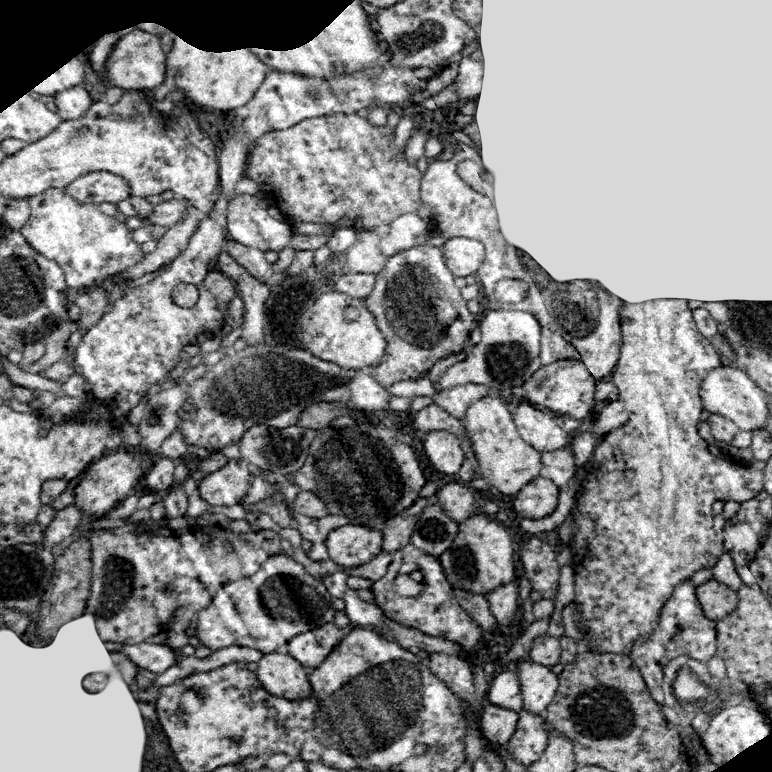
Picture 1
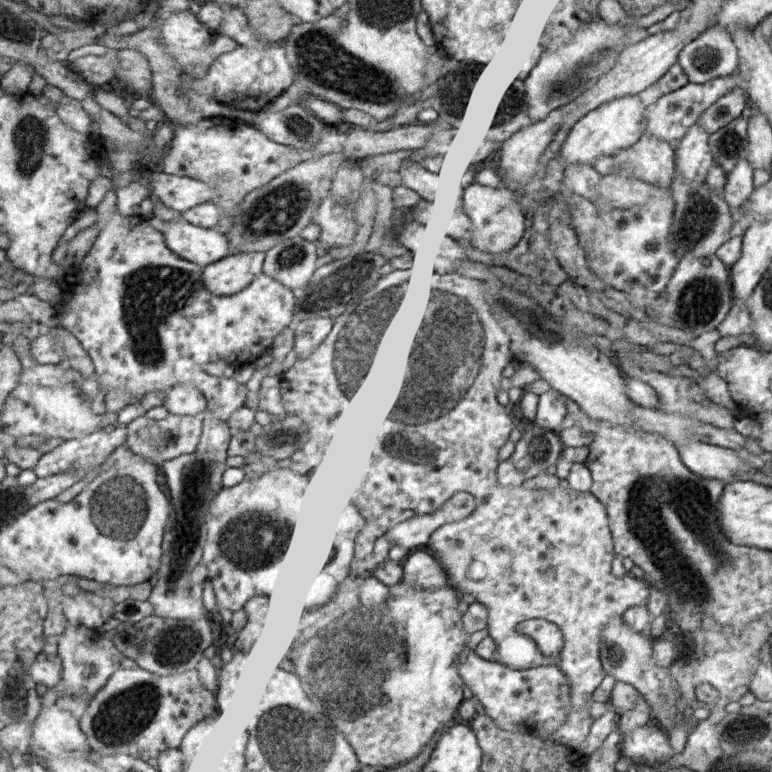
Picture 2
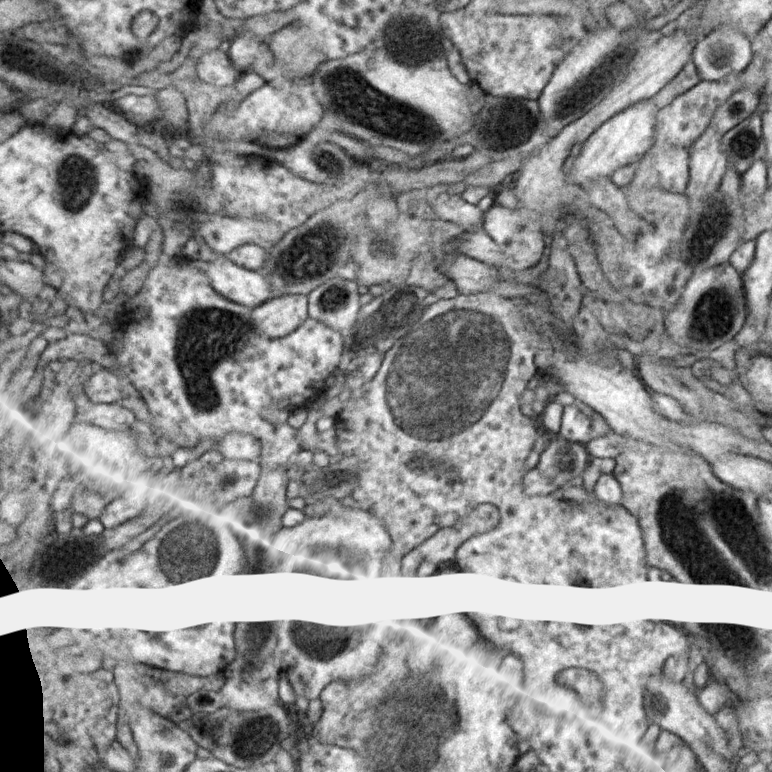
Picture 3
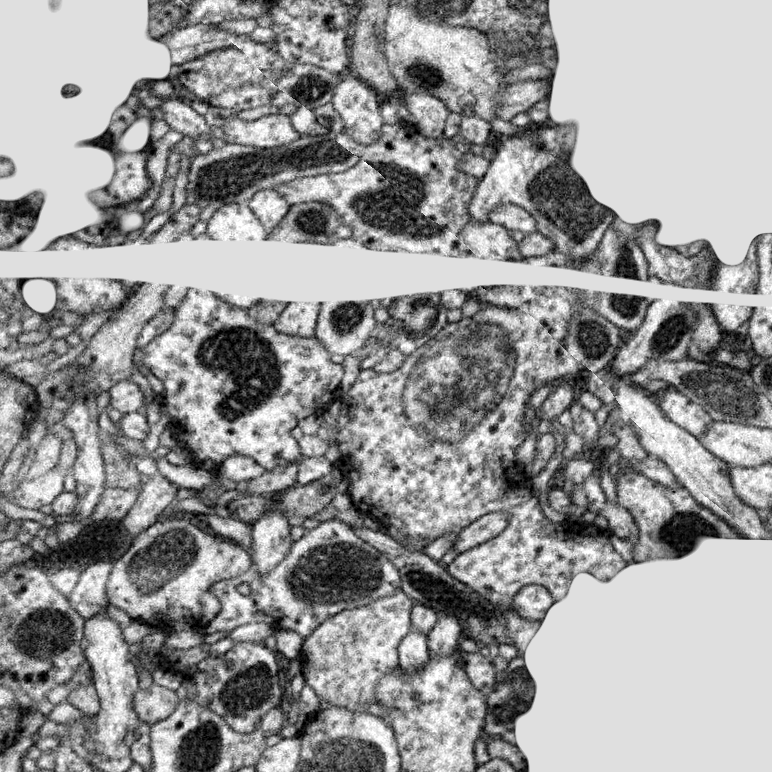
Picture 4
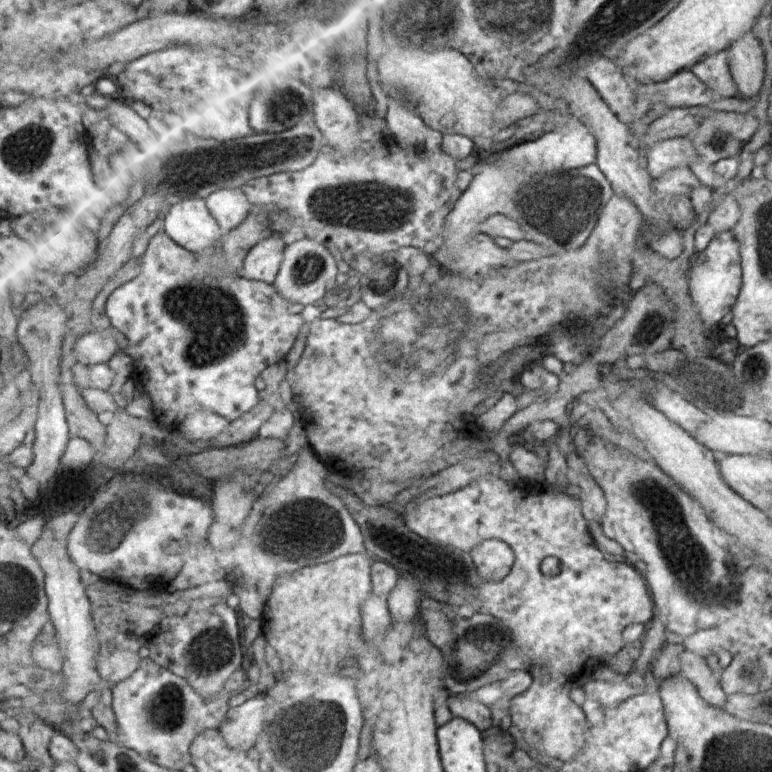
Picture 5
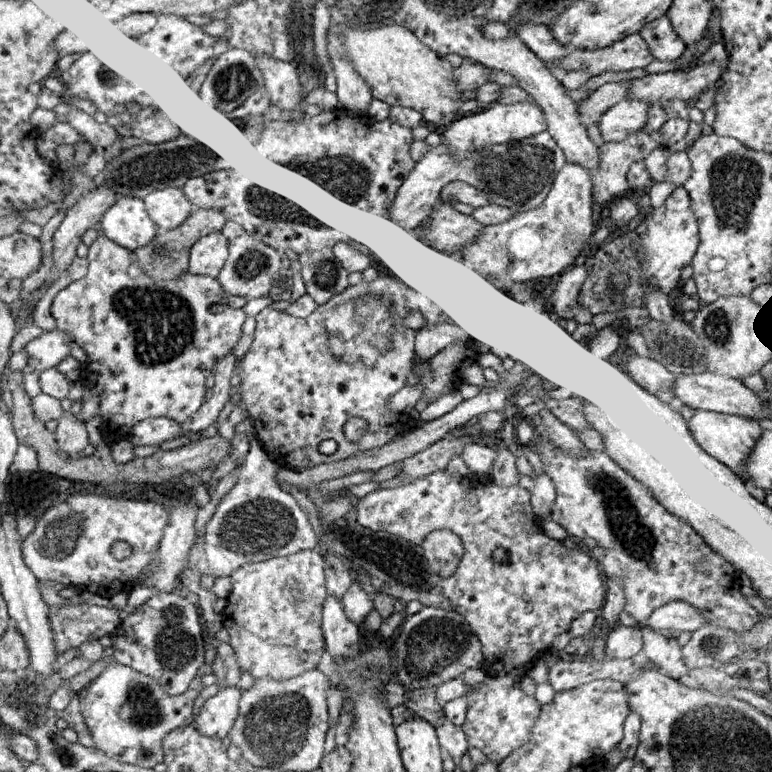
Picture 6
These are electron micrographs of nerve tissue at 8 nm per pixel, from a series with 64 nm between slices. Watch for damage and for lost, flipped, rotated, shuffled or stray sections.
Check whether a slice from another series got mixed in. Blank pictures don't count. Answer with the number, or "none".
1

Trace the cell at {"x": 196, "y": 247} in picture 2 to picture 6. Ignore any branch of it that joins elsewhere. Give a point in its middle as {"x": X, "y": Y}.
{"x": 129, "y": 223}

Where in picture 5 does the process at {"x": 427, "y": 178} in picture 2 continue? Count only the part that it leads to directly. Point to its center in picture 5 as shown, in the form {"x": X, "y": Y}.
{"x": 402, "y": 124}

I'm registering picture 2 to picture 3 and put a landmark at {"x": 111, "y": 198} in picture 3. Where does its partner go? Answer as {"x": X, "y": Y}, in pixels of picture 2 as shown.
{"x": 64, "y": 159}

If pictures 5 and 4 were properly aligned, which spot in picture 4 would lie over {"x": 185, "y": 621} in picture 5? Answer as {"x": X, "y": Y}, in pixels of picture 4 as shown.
{"x": 224, "y": 661}

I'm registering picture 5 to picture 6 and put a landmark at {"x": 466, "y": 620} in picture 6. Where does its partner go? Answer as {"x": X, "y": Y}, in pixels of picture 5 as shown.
{"x": 515, "y": 625}

